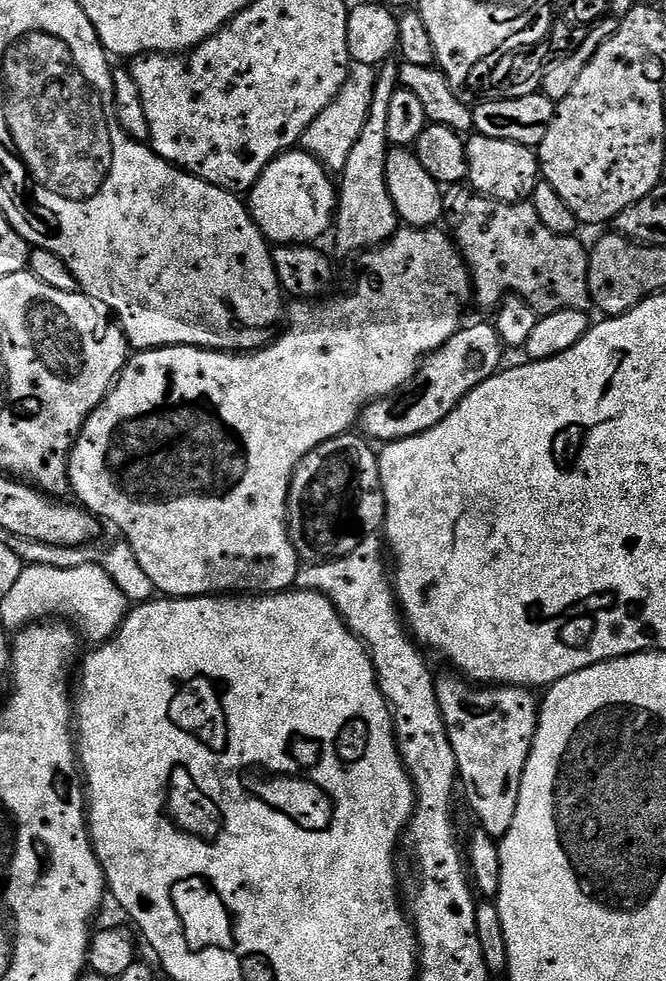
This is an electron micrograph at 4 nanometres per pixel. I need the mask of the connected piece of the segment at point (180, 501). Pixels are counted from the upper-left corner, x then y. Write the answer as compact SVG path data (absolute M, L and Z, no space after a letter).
M436 226L430 228L401 227L400 231L392 235L392 239L388 243L381 244L380 247L363 253L364 277L349 292L344 292L341 296L334 297L333 300L320 298L315 302L296 302L304 304L296 304L293 308L291 305L290 316L292 312L292 321L289 322L288 329L281 336L279 333L275 339L265 344L262 348L257 348L251 352L229 352L227 350L217 350L214 348L196 348L192 344L172 344L169 348L145 348L137 351L135 354L129 355L128 363L120 371L120 379L108 391L107 398L92 411L90 418L84 424L84 429L80 432L80 437L76 440L76 445L72 447L72 454L68 458L68 482L74 496L76 492L77 497L75 496L75 499L83 507L87 508L92 515L99 516L101 521L108 523L109 520L121 532L120 536L133 548L133 552L137 556L138 565L142 566L142 570L146 572L147 578L150 578L150 582L153 583L157 593L163 594L168 598L215 596L217 594L275 594L289 591L295 585L296 576L300 573L302 567L302 561L300 555L294 550L294 546L290 542L290 534L288 533L288 490L292 487L292 476L295 474L297 466L318 445L324 444L327 440L332 440L335 436L351 433L354 425L360 419L360 413L363 412L367 404L373 404L374 401L381 400L384 396L396 395L408 383L408 379L419 370L420 365L424 363L424 357L431 356L434 350L438 350L443 346L462 326L463 320L460 319L464 316L464 307L467 306L468 300L470 304L474 296L472 273L464 257L460 255L460 250L455 239L449 233L447 236L446 233L439 232L440 230Z

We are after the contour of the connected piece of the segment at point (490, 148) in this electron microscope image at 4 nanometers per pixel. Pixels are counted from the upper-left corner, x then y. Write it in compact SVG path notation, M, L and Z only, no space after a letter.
M479 134L467 137L468 178L473 193L489 200L522 204L531 201L534 190L542 182L540 161L533 149L522 146L518 142L506 142L502 138L490 138Z

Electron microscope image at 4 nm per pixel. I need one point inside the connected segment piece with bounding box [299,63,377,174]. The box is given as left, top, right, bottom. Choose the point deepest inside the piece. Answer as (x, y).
(330, 136)

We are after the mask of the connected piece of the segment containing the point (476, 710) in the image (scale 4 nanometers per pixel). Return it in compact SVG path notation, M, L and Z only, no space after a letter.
M459 674L439 677L436 680L438 706L442 710L442 718L446 722L446 730L450 734L450 746L454 746L454 758L458 762L459 783L462 792L468 795L468 804L476 815L479 827L486 834L503 838L514 822L514 814L518 806L518 794L522 786L522 774L526 770L528 755L532 749L532 739L540 721L538 700L527 688L511 686L481 686L469 682Z

